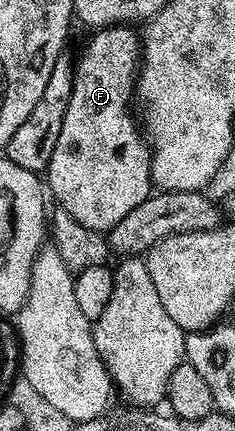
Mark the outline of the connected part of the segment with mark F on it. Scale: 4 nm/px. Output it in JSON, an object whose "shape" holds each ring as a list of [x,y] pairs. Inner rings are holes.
{"shape":[[[116,25],[113,27],[98,28],[98,30],[96,30],[94,32],[94,34],[92,34],[95,36],[93,36],[92,39],[89,40],[88,43],[84,45],[83,52],[80,53],[79,59],[78,59],[78,55],[77,55],[77,58],[74,60],[75,72],[73,73],[73,97],[69,97],[69,109],[65,109],[65,122],[63,124],[61,124],[61,133],[57,137],[57,145],[53,149],[53,157],[49,161],[49,165],[47,166],[47,170],[45,172],[45,187],[46,187],[46,190],[49,192],[50,198],[52,195],[52,197],[55,198],[57,202],[59,202],[56,204],[58,204],[58,206],[65,213],[69,213],[69,217],[75,218],[76,221],[81,221],[81,225],[85,225],[85,229],[89,232],[92,232],[92,233],[98,233],[98,231],[102,231],[102,233],[109,232],[111,230],[111,228],[113,228],[115,225],[117,225],[117,223],[119,221],[121,221],[121,219],[123,217],[128,216],[128,214],[130,212],[132,212],[132,210],[134,208],[136,208],[137,205],[140,205],[141,202],[148,199],[148,196],[151,195],[152,191],[153,191],[153,184],[151,182],[151,176],[149,174],[149,167],[148,167],[148,164],[146,162],[144,162],[144,161],[150,160],[151,148],[150,148],[150,146],[149,146],[149,144],[145,138],[144,132],[141,130],[140,124],[137,122],[136,116],[135,116],[135,119],[133,116],[131,116],[130,103],[131,103],[131,99],[132,99],[132,103],[133,103],[133,96],[136,94],[135,81],[137,78],[137,72],[138,72],[139,65],[141,62],[141,39],[140,39],[140,36],[137,34],[137,31],[136,31],[136,35],[135,35],[135,31],[134,31],[135,29],[136,28],[134,26],[131,26],[131,25]]]}

